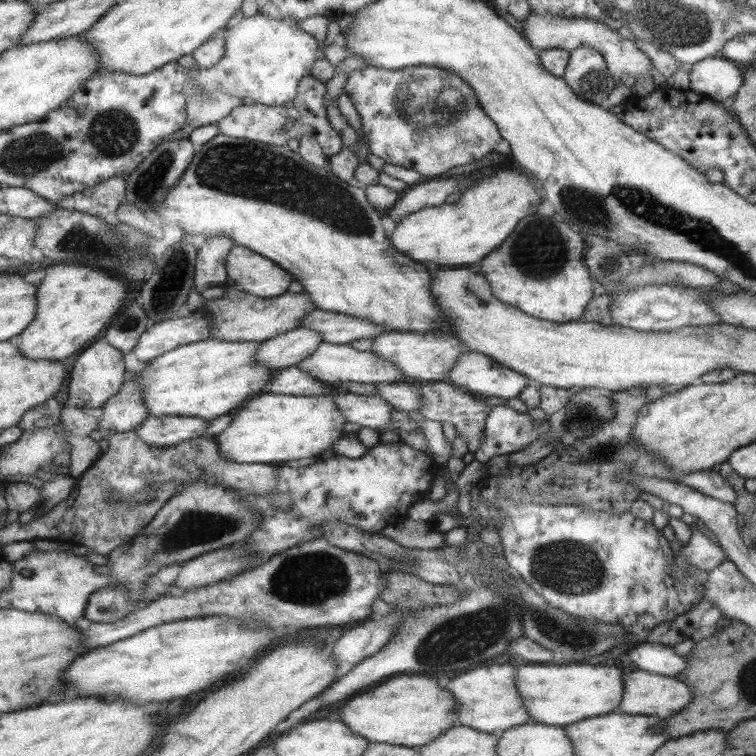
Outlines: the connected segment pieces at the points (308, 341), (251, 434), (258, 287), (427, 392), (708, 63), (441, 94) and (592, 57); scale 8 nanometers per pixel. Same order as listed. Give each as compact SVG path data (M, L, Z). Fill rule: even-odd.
M298 327L266 341L264 347L258 349L256 360L262 366L268 366L272 370L279 371L294 365L299 365L304 359L318 351L318 347L324 343L324 336L318 330Z
M262 392L248 402L245 408L238 410L232 426L222 432L222 435L217 436L223 454L235 462L270 465L283 465L301 458L312 458L312 456L319 457L326 450L334 448L334 443L346 434L344 426L349 421L344 417L341 409L337 408L335 396L336 393L310 397Z
M238 244L230 253L228 268L238 287L262 298L286 294L296 279L295 274L274 259Z
M426 381L420 383L424 391L425 402L418 411L428 420L438 420L440 422L451 423L456 427L456 435L464 437L468 452L475 453L480 448L480 436L485 430L485 422L489 416L491 408L485 406L480 400L484 399L481 395L474 394L466 388L456 386L449 381Z
M721 55L698 62L688 74L690 88L722 102L737 94L744 82L743 70Z
M421 65L387 70L369 66L364 70L354 70L345 90L361 115L373 154L382 157L389 164L413 168L426 179L439 178L454 166L479 161L503 139L501 131L480 106L478 94L470 88L470 84L466 84L458 74L450 73L444 68Z
M588 46L578 47L571 51L570 61L563 77L576 94L599 105L607 104L608 95L616 86L616 80L613 75L609 74L609 68L602 54Z

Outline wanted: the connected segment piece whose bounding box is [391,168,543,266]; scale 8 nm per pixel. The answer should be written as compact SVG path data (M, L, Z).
M507 168L500 170L496 176L487 177L477 182L476 185L461 192L461 198L452 203L444 203L436 207L428 207L412 212L404 217L395 227L391 229L391 238L398 246L398 250L406 252L418 262L426 263L429 266L440 264L440 266L467 266L474 262L481 262L484 257L489 256L496 250L518 226L518 223L526 216L536 212L540 206L543 192L538 182L530 181L528 173L518 172Z

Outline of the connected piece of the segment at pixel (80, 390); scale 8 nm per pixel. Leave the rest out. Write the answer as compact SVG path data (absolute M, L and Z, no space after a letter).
M100 339L88 347L82 358L75 363L75 368L69 384L70 403L78 407L101 408L112 398L122 392L122 387L129 381L130 372L126 368L126 353L108 342Z

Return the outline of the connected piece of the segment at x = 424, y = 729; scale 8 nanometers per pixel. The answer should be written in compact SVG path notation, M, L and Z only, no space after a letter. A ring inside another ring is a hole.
M398 676L372 692L356 696L354 700L350 700L350 704L341 709L341 712L344 722L356 734L372 742L390 742L398 746L426 746L434 742L438 736L442 736L446 729L459 724L458 704L454 702L454 696L446 688L442 688L436 678L428 676Z

